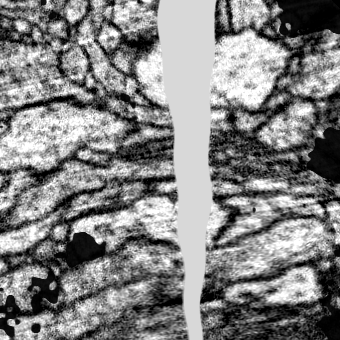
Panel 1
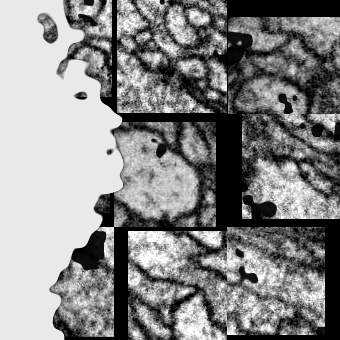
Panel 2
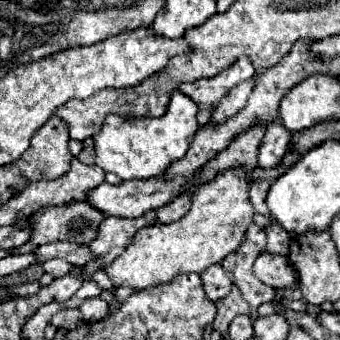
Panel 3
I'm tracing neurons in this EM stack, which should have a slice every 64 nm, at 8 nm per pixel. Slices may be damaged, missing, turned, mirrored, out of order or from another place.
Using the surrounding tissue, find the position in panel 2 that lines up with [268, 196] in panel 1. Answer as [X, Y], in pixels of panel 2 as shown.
[139, 298]

